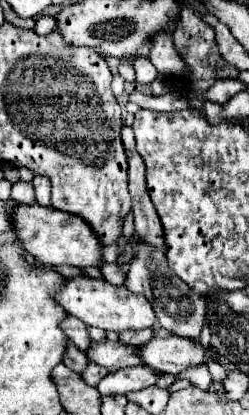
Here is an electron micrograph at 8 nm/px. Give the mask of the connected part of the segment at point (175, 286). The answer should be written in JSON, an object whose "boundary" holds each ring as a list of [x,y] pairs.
{"boundary":[[[140,244],[136,248],[136,254],[128,268],[126,288],[132,290],[134,294],[142,294],[150,300],[158,322],[170,334],[192,338],[192,340],[200,338],[200,330],[202,330],[204,314],[206,314],[206,300],[202,296],[198,296],[190,286],[186,286],[176,274],[172,274],[172,270],[168,268],[168,262],[166,262],[166,254],[162,250],[156,250],[148,244]]]}

